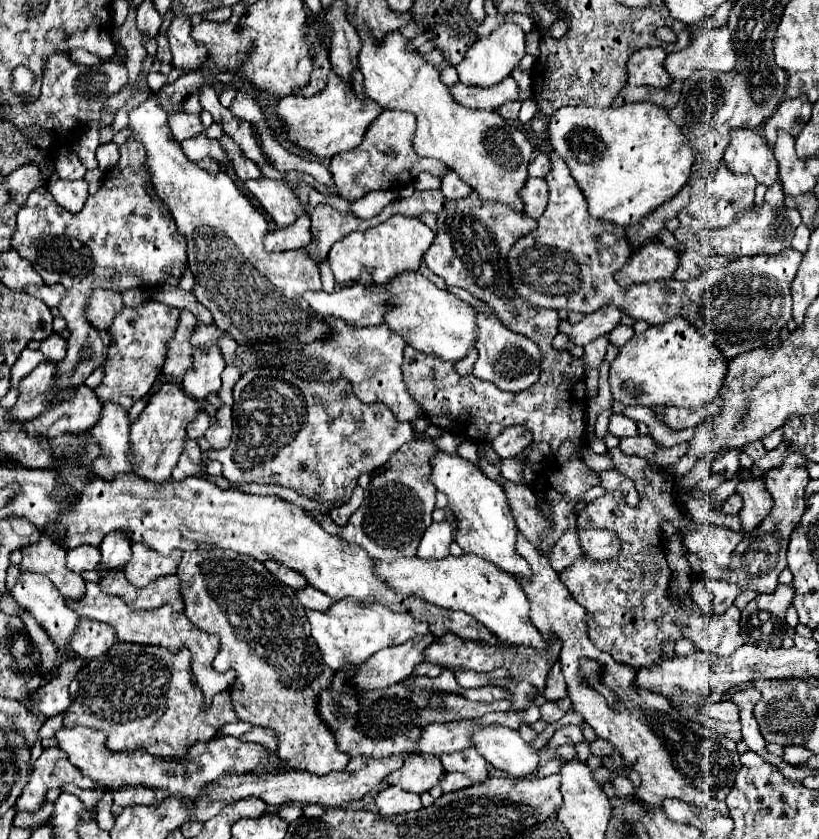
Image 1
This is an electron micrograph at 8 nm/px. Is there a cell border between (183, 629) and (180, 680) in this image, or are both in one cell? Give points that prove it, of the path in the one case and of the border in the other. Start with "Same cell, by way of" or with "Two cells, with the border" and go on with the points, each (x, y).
Two cells, with the border (118, 640), (144, 646), (157, 646), (158, 648), (168, 649), (174, 654), (180, 652), (182, 648), (187, 648), (192, 657), (191, 665), (194, 676)

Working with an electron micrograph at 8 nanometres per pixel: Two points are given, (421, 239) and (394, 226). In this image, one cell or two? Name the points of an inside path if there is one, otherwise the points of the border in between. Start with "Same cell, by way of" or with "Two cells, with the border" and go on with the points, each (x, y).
Same cell, by way of (408, 231)

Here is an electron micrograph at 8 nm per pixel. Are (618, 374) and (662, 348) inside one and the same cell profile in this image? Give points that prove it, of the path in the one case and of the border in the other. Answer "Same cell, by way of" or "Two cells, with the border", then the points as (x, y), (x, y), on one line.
Same cell, by way of (641, 365)

